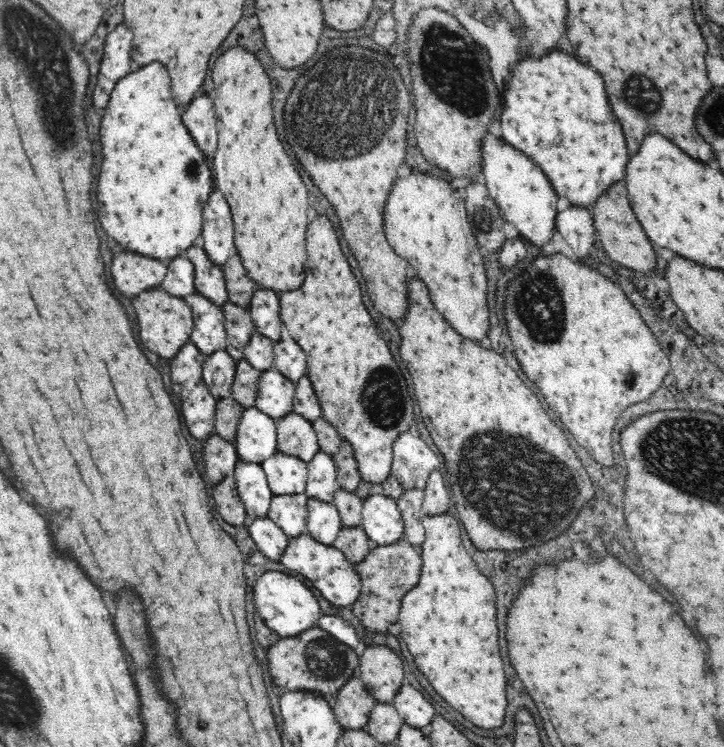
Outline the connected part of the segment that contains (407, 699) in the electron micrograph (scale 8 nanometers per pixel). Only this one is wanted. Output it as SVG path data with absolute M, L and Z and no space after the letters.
M405 682L396 694L393 705L403 722L412 728L428 726L436 715L436 709L422 693Z

